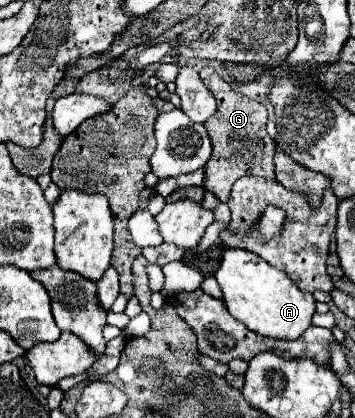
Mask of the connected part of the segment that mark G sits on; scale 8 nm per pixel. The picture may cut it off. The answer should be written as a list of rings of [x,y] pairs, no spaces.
[[[210,66],[200,70],[200,78],[204,86],[218,100],[218,112],[204,124],[212,140],[212,156],[206,164],[204,188],[214,192],[220,198],[220,202],[228,202],[232,184],[242,176],[260,176],[266,180],[276,180],[274,176],[276,144],[266,132],[266,120],[268,120],[266,108],[260,102],[234,92],[230,84],[226,84]]]

